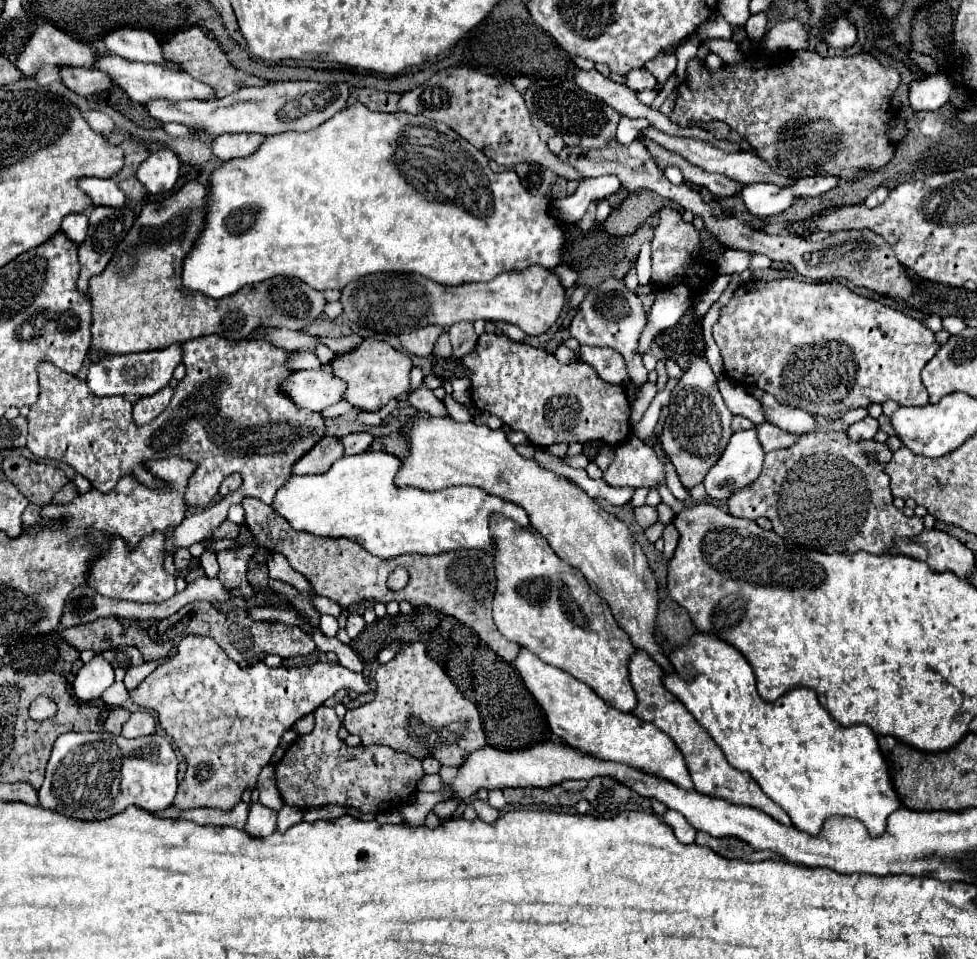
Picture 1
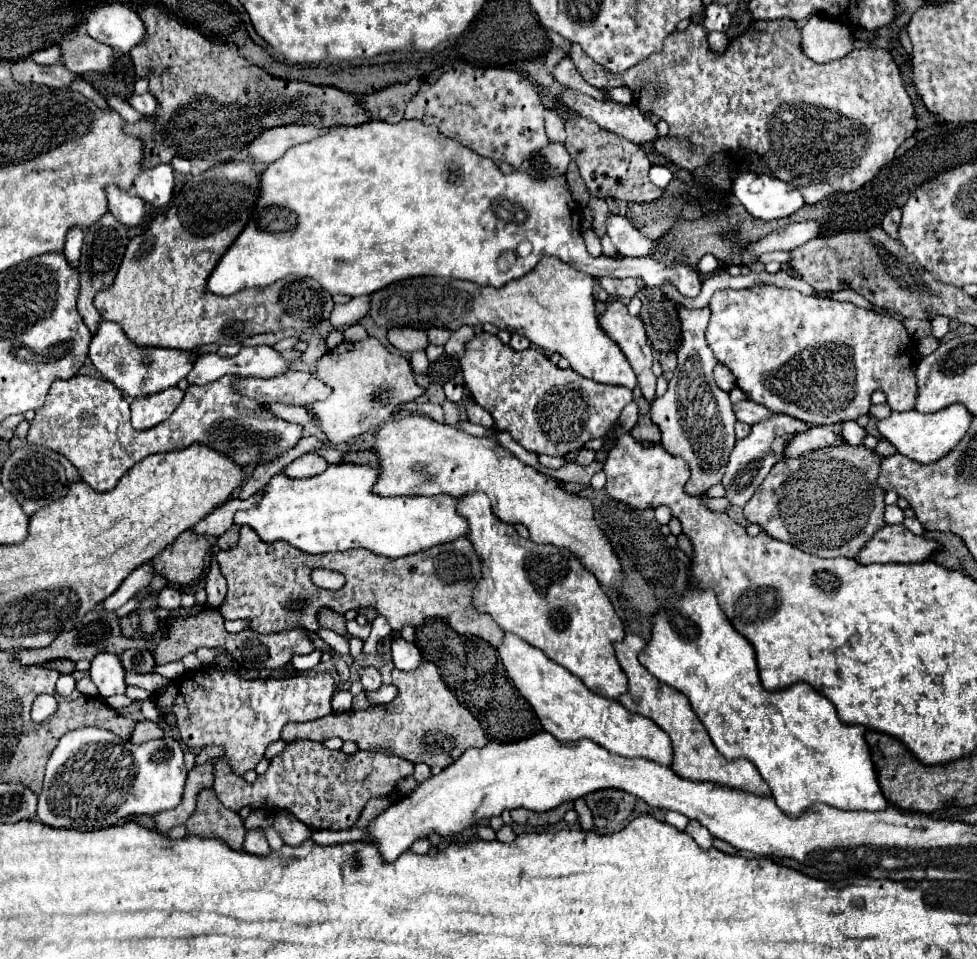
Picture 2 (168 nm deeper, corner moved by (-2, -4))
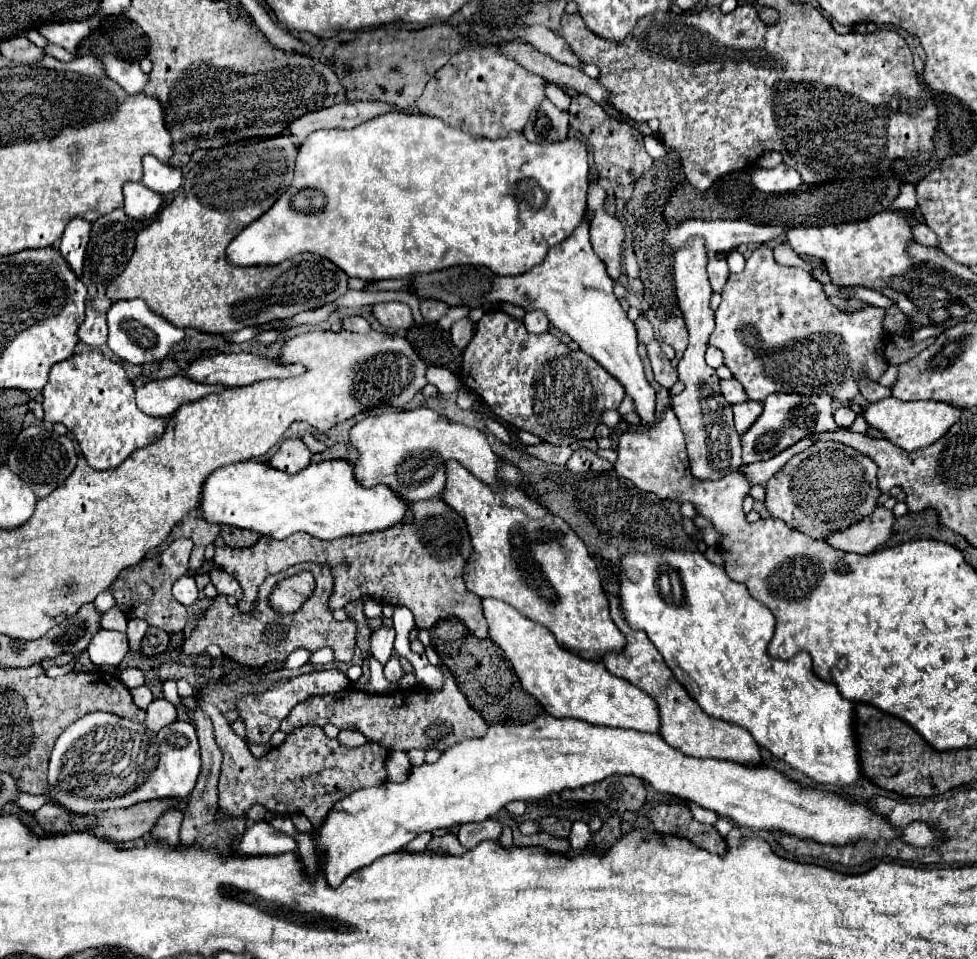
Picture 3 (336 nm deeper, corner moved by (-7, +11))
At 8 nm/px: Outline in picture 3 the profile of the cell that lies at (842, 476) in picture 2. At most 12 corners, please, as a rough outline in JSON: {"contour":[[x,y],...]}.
{"contour":[[817,441],[769,479],[771,517],[813,539],[867,517],[877,465]]}

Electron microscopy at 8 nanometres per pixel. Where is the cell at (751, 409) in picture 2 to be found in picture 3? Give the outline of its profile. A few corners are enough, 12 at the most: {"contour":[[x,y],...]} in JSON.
{"contour":[[723,379],[721,395],[729,403],[747,401],[737,379]]}

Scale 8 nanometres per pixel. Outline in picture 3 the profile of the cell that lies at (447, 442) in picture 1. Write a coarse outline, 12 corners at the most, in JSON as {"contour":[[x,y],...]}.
{"contour":[[427,407],[367,417],[349,445],[363,487],[441,495],[445,461],[513,481],[481,431]]}

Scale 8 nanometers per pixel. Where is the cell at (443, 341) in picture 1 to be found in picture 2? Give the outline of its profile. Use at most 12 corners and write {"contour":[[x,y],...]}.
{"contour":[[430,328],[428,338],[436,346],[444,346],[450,330]]}

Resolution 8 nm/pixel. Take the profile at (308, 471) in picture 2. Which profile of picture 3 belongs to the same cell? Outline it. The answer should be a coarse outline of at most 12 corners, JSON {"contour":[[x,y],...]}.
{"contour":[[285,439],[269,467],[297,473],[311,461],[301,439]]}

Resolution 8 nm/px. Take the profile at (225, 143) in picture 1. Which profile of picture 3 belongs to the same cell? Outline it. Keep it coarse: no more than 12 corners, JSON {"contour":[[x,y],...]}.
{"contour":[[345,101],[293,121],[301,143],[319,129],[353,129],[397,109],[385,101]]}

